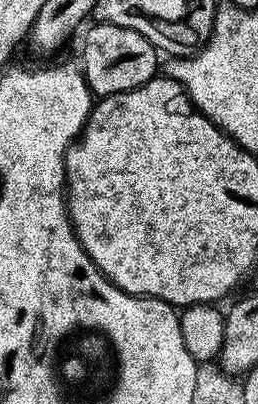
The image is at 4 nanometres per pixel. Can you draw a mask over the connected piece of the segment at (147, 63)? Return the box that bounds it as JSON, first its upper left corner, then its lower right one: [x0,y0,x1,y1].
[80,23,159,99]

